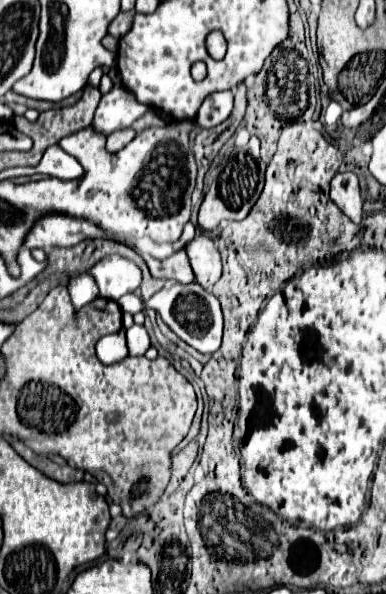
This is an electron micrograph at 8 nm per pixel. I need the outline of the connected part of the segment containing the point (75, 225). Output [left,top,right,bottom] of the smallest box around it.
[25,216,107,250]

